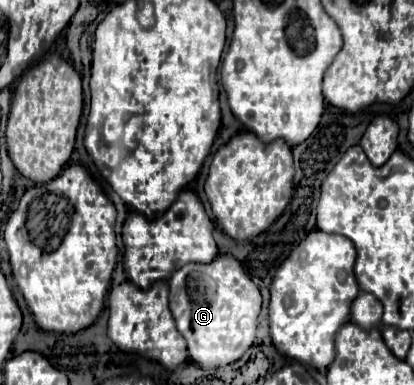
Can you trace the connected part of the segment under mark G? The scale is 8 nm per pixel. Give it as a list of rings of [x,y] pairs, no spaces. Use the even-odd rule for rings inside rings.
[[[218,255],[212,263],[188,263],[170,281],[170,311],[188,343],[190,359],[202,369],[216,369],[238,361],[256,337],[262,297],[242,265],[232,255]]]

